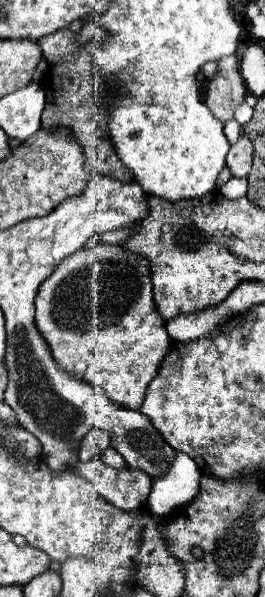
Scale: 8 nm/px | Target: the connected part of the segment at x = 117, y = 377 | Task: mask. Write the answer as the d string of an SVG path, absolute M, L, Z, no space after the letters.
M102 244L82 248L52 272L36 294L36 326L48 342L52 356L76 378L82 378L102 390L112 402L138 410L144 402L148 384L170 352L170 336L166 324L156 310L152 294L150 262L136 252L126 252L120 244Z

